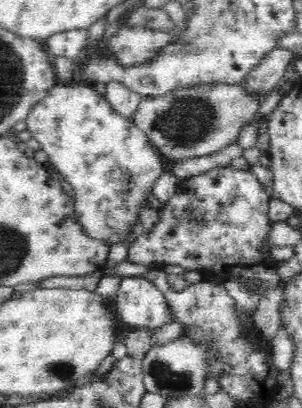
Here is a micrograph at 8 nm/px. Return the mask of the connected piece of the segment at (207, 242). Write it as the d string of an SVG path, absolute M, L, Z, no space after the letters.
M213 167L191 179L180 180L173 191L175 196L165 203L159 213L159 223L151 227L149 233L143 233L129 243L127 262L143 267L162 268L166 265L177 265L187 271L211 271L223 280L243 281L243 285L251 293L259 293L262 298L267 296L267 291L279 287L279 266L272 255L276 249L270 238L273 224L269 217L271 199L250 169Z

